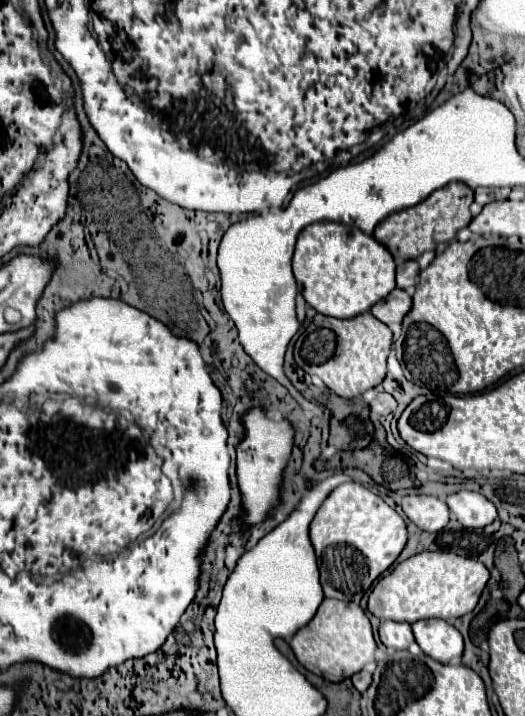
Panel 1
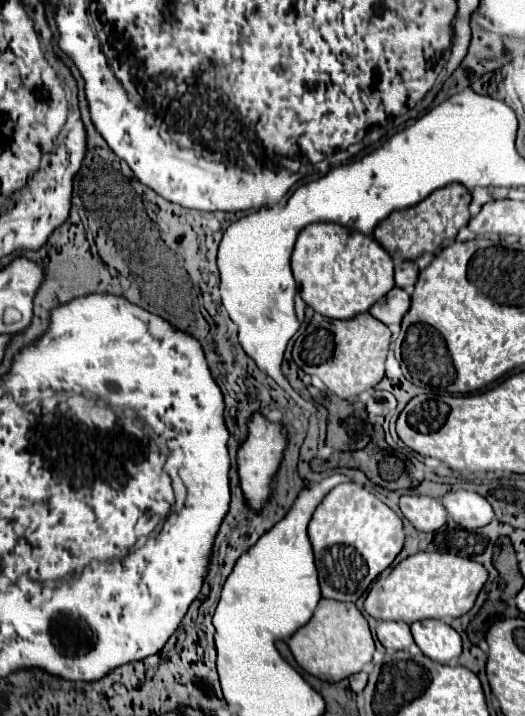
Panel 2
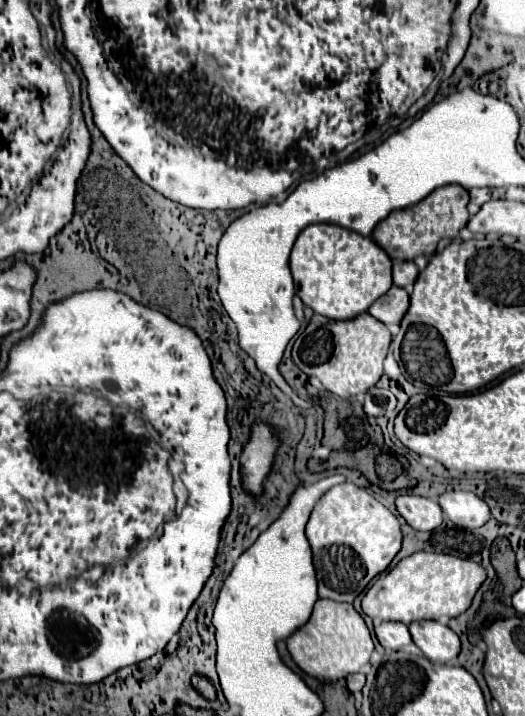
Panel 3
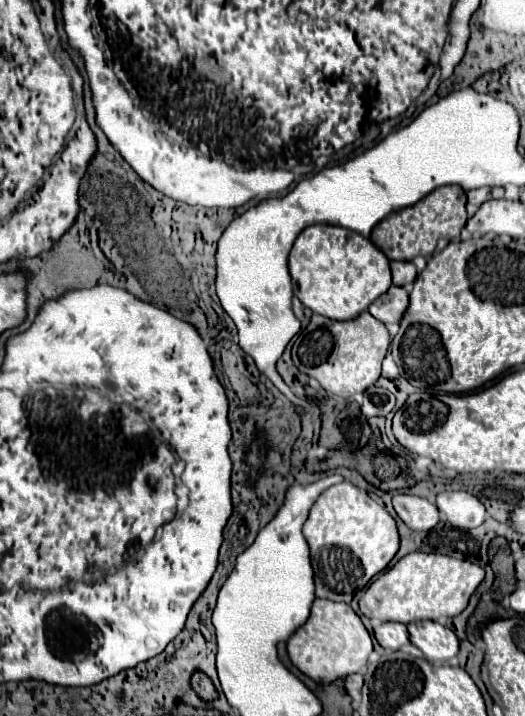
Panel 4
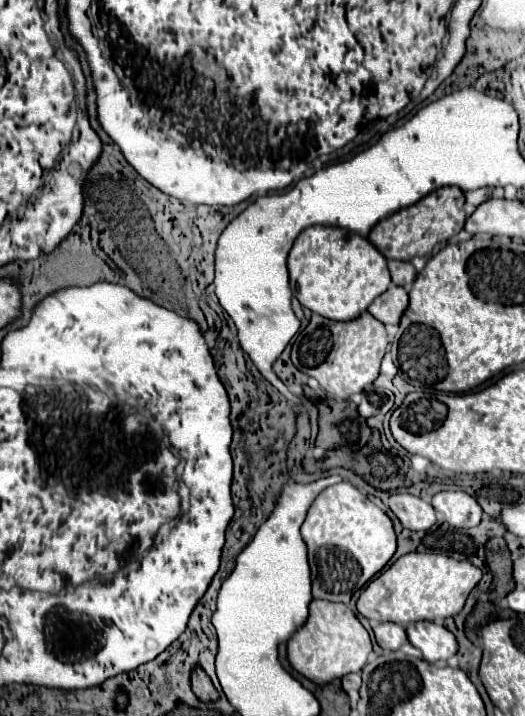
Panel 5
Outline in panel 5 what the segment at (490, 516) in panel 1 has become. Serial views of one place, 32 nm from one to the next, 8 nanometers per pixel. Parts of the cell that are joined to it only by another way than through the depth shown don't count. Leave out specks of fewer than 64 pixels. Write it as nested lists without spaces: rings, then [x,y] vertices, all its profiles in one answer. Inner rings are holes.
[[[438,492],[432,498],[432,506],[444,516],[444,520],[454,528],[474,528],[482,522],[482,506],[466,492]]]

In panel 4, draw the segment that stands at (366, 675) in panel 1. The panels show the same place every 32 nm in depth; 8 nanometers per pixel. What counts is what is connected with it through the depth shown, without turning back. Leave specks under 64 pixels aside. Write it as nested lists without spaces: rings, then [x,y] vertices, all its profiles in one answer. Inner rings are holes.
[[[350,674],[350,676],[346,678],[344,686],[346,686],[348,694],[350,694],[354,700],[358,700],[360,690],[362,690],[362,686],[364,686],[364,676],[362,676],[362,674]]]

